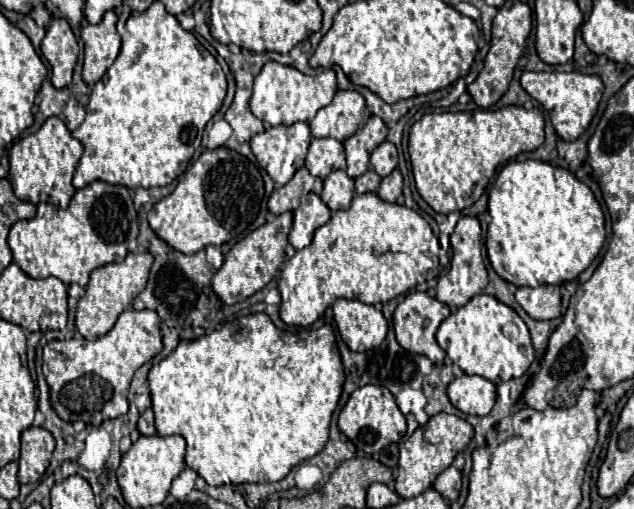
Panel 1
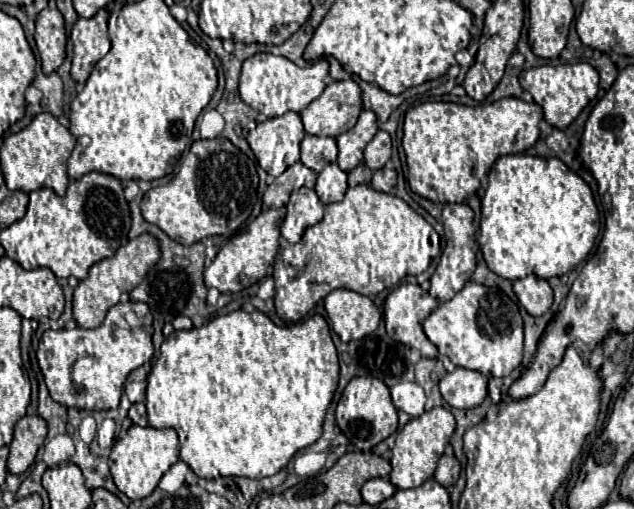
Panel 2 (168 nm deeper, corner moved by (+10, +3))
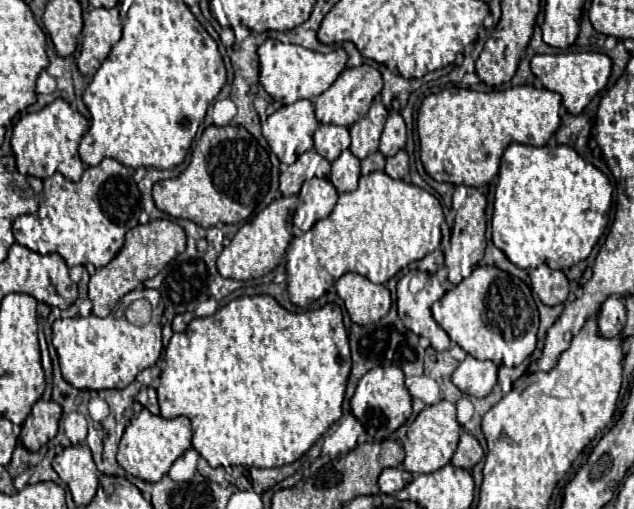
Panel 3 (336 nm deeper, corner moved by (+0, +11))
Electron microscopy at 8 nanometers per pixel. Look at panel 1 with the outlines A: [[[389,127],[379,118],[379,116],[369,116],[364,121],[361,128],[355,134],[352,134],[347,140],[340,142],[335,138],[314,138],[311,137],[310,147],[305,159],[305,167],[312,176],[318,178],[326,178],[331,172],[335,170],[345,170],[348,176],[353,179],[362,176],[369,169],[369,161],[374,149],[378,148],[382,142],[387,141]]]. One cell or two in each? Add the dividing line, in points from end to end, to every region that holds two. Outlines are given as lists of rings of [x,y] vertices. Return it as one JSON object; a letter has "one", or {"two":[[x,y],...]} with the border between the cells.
{"A":{"two":[[343,142],[345,156],[346,170]]}}

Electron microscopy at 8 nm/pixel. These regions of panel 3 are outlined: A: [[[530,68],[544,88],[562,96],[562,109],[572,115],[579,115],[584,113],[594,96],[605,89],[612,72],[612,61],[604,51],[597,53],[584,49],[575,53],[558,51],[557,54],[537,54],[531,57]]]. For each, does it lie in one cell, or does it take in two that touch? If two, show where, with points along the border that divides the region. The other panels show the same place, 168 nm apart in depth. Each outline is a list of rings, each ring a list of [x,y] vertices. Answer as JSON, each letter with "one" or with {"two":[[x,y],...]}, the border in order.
{"A":"one"}

